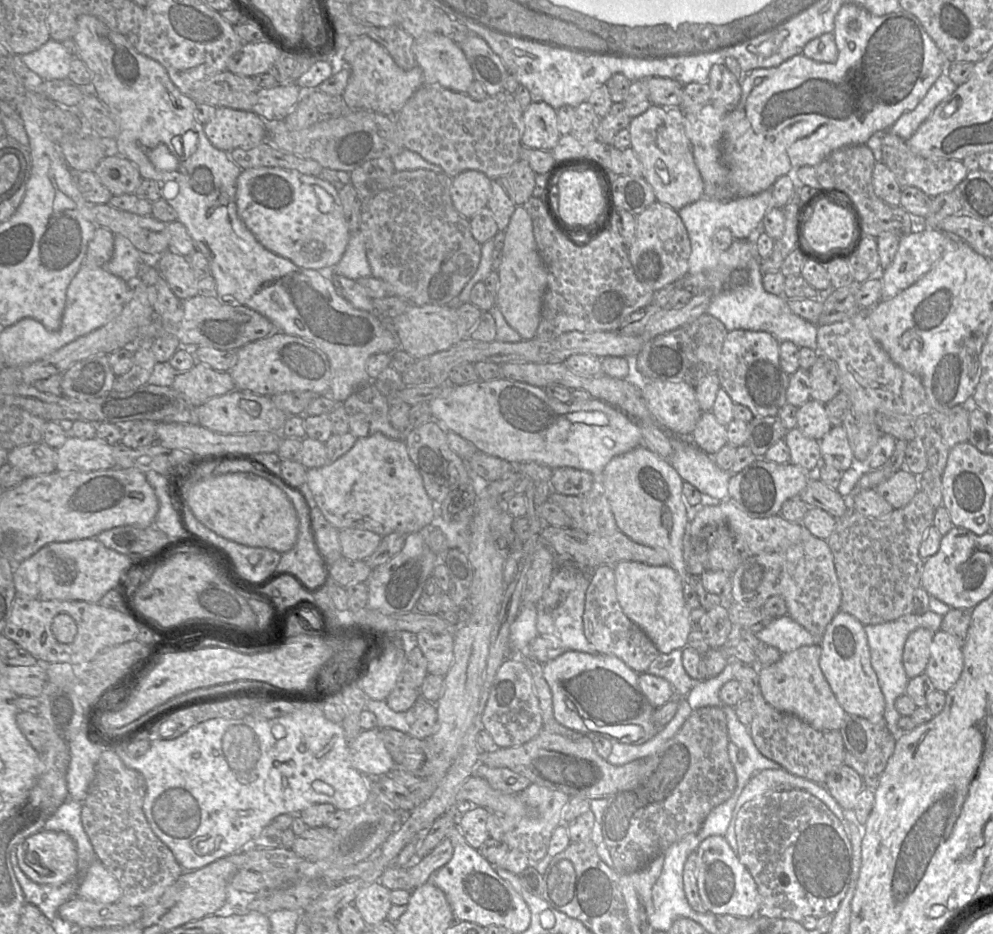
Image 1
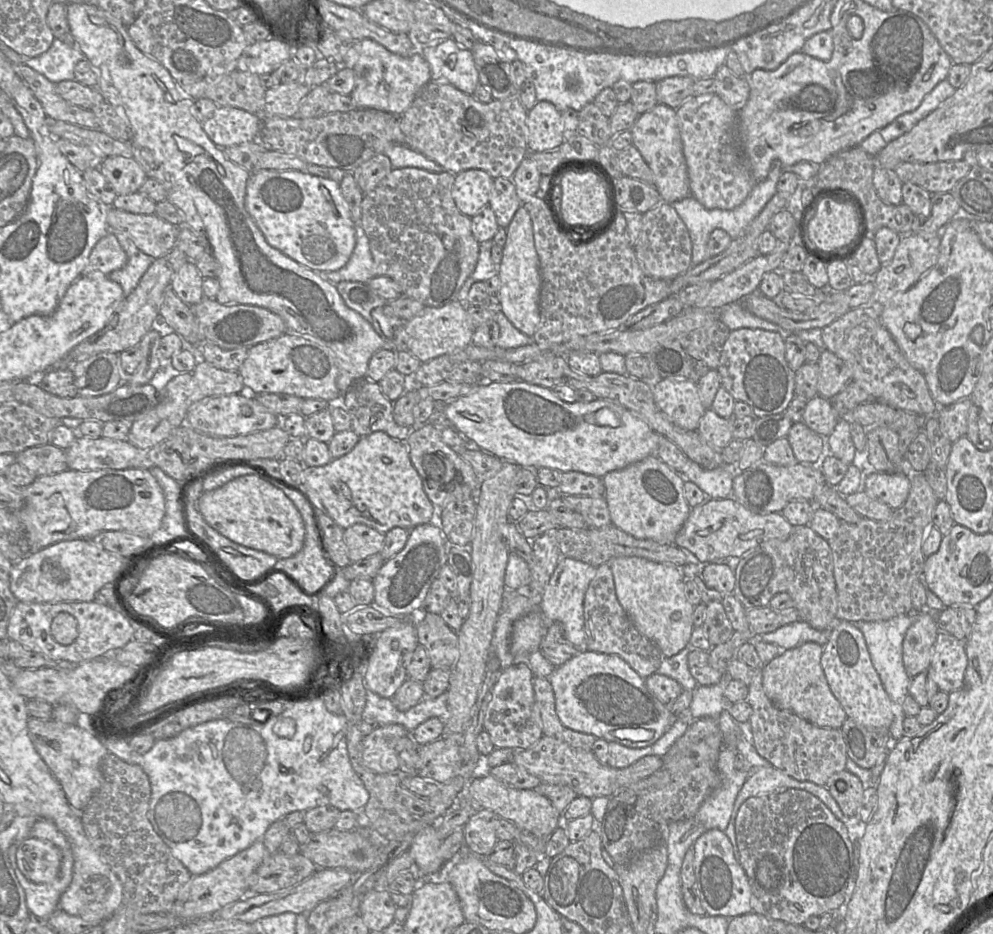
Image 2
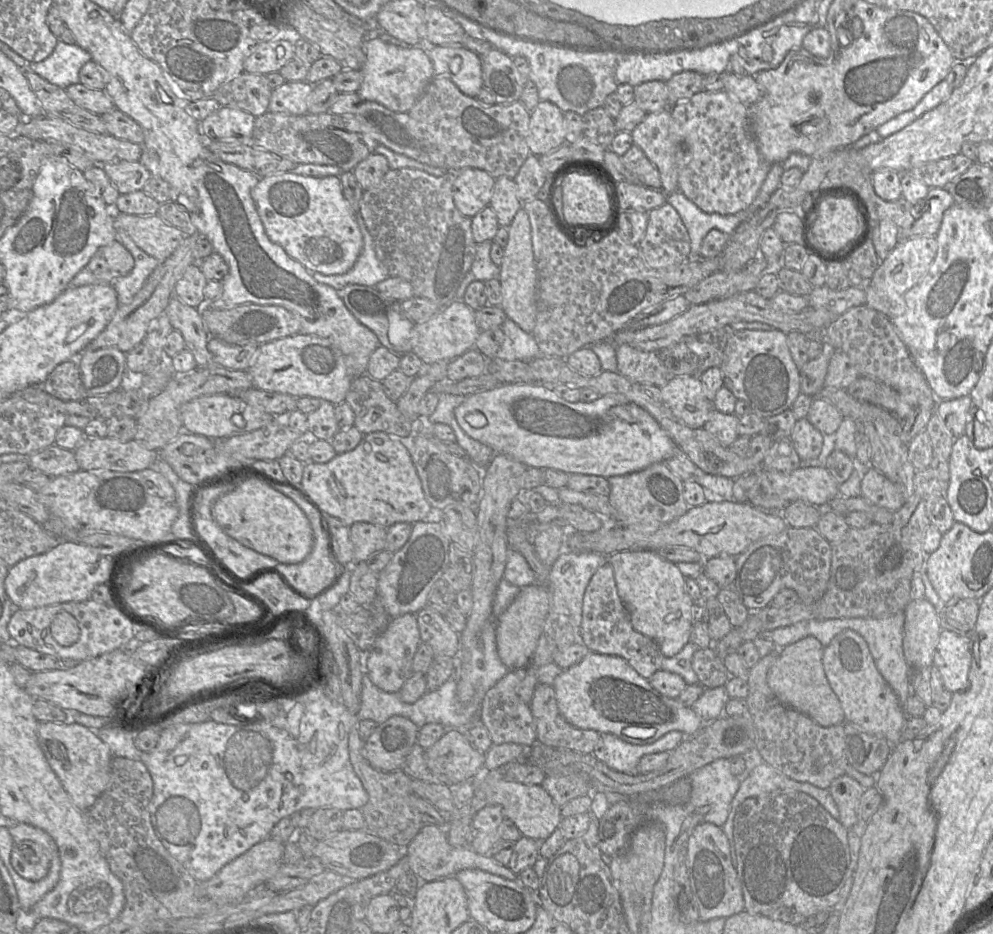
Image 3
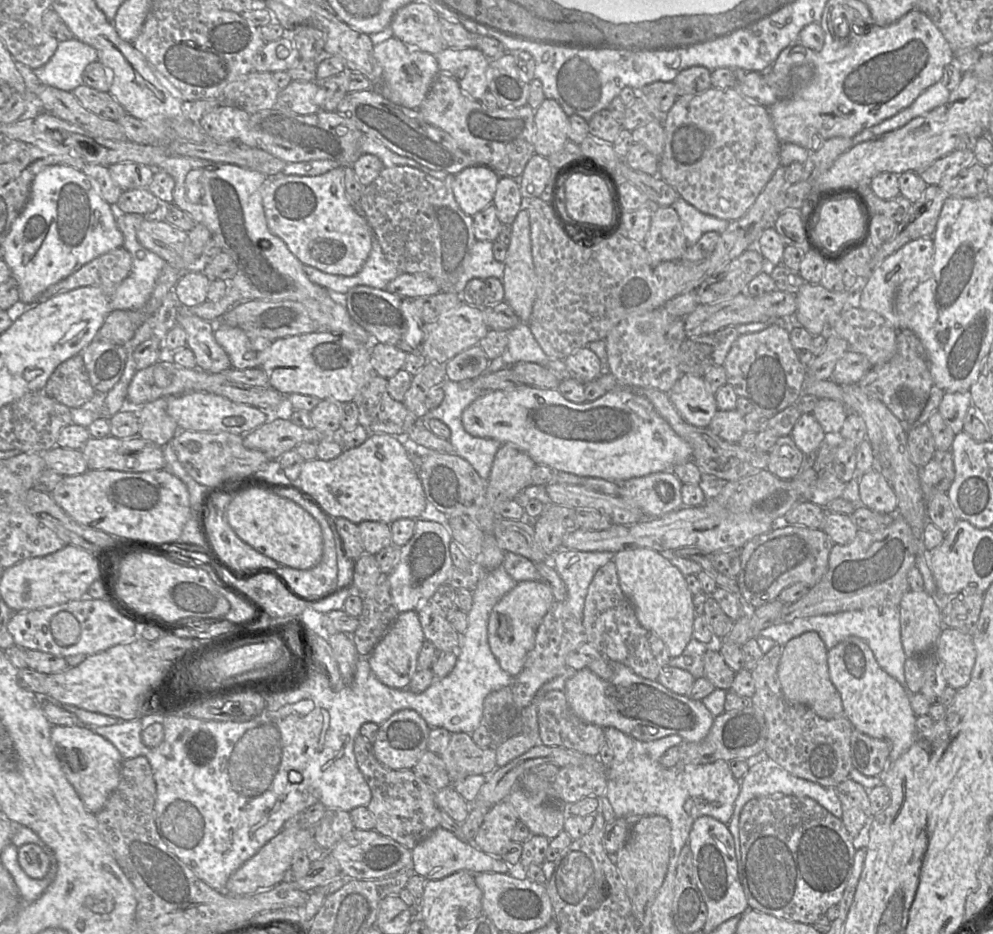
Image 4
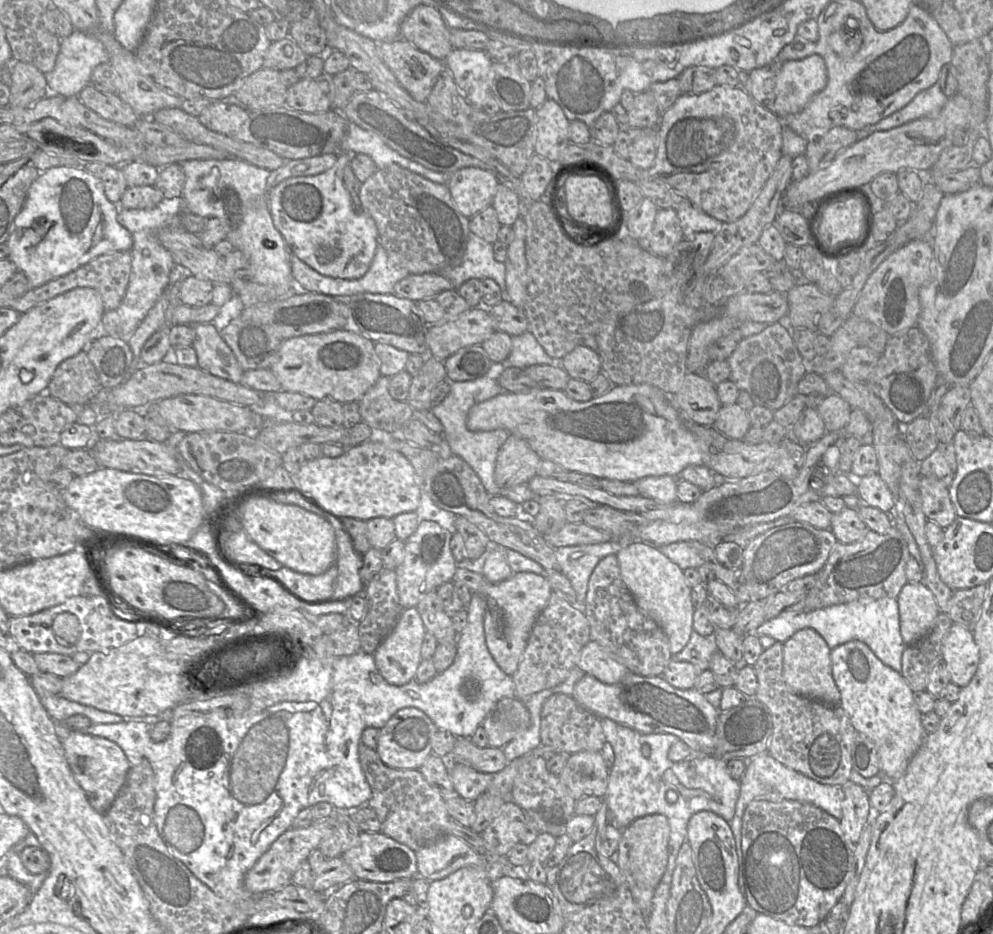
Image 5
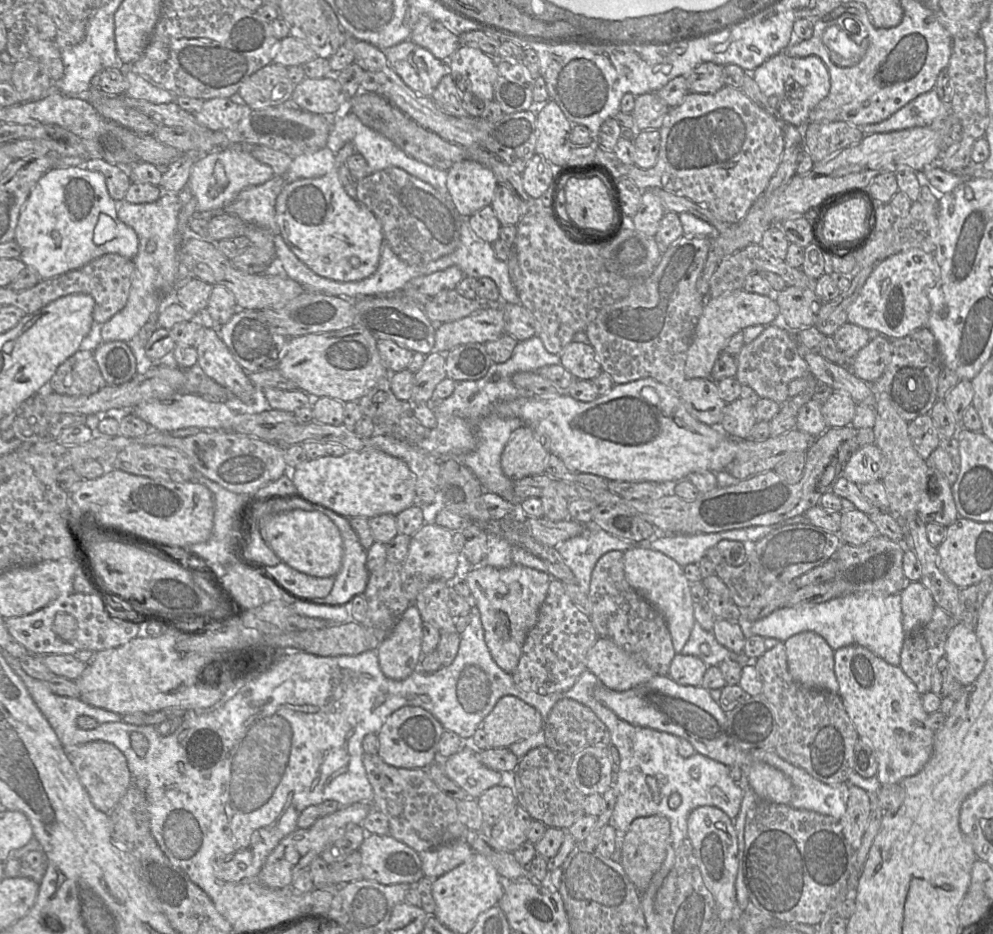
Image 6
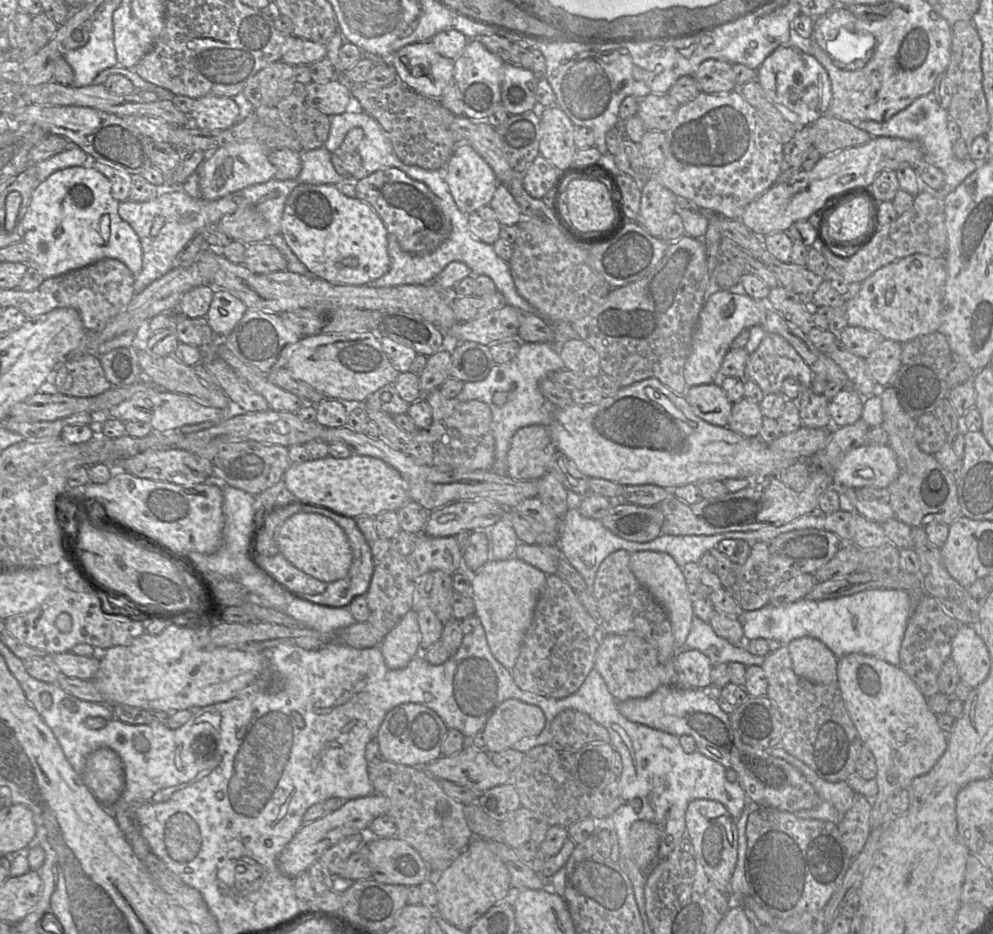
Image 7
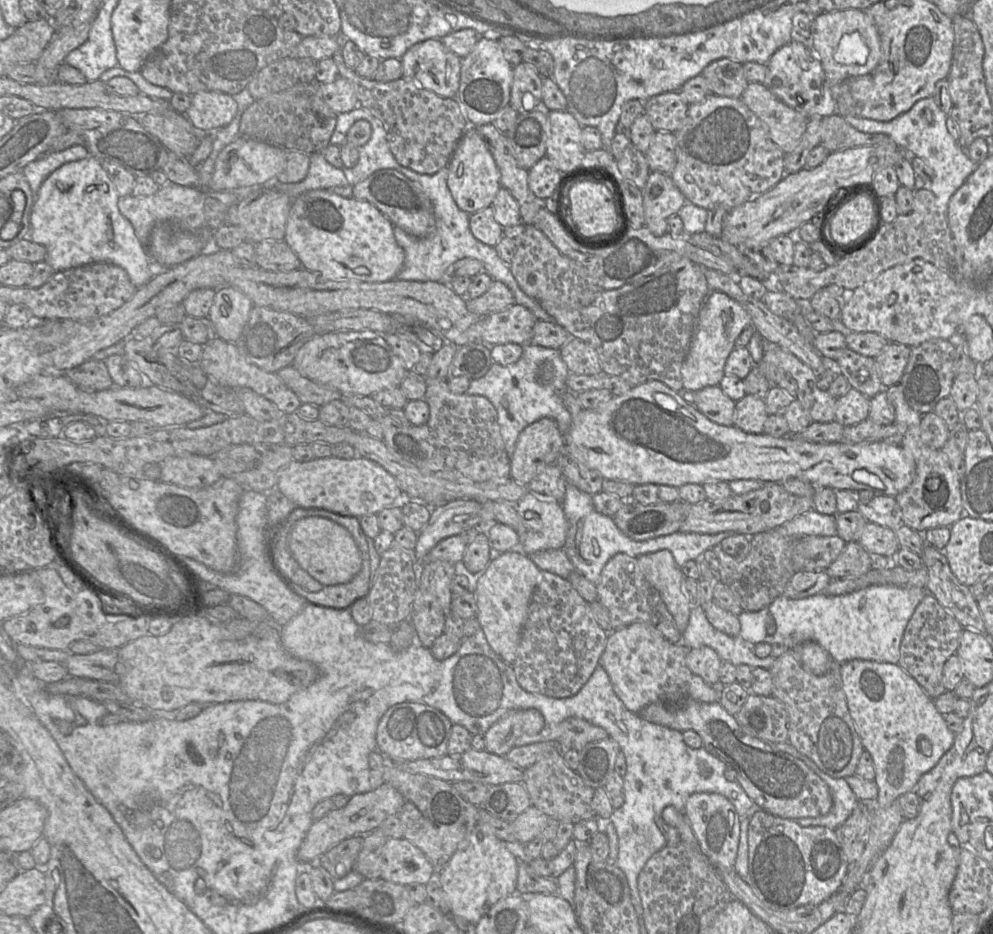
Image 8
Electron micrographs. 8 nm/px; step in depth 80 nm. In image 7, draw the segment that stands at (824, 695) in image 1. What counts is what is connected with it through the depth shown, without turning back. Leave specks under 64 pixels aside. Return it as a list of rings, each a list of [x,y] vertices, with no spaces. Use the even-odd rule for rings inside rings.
[[[802,637],[792,640],[787,648],[793,670],[799,677],[816,684],[838,683],[839,658],[823,642],[813,637]]]

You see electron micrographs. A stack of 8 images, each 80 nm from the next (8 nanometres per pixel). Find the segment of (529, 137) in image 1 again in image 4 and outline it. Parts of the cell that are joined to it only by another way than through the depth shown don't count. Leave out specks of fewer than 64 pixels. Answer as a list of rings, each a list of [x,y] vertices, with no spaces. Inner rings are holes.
[[[545,98],[534,112],[535,154],[548,158],[569,141],[569,117],[553,99]]]

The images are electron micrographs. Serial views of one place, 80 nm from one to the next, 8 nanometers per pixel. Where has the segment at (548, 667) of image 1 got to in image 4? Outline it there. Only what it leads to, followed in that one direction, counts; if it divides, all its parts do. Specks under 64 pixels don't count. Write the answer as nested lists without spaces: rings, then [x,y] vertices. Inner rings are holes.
[[[619,662],[609,663],[613,668],[610,679],[602,679],[588,668],[583,668],[566,681],[563,692],[579,718],[602,728],[616,728],[643,742],[670,735],[681,736],[686,742],[698,742],[707,736],[715,717],[701,700],[677,694],[657,680],[635,674]]]

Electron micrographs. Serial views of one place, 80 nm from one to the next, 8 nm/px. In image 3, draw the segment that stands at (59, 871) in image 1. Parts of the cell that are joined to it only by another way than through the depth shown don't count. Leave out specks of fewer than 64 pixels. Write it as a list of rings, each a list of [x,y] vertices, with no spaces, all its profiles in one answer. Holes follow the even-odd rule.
[[[24,840],[14,844],[11,862],[15,870],[23,878],[34,882],[44,879],[50,869],[47,850],[31,840]]]

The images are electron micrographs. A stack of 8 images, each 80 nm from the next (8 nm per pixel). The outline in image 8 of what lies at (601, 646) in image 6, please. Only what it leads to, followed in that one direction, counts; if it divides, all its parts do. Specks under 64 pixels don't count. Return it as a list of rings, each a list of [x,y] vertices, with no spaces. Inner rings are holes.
[[[634,622],[608,633],[606,647],[599,659],[599,664],[607,672],[613,690],[625,707],[640,713],[652,703],[663,703],[669,707],[679,707],[688,701],[704,703],[718,702],[720,695],[700,676],[693,674],[686,665],[686,656],[691,648],[682,643],[671,643],[658,630],[644,622]]]

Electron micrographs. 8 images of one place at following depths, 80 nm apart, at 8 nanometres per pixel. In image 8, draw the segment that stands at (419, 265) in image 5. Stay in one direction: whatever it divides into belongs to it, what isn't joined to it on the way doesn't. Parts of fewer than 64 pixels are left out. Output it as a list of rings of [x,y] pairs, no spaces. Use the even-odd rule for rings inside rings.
[[[381,169],[353,186],[353,198],[373,204],[394,226],[414,237],[426,237],[435,229],[434,207],[419,184],[394,169]]]

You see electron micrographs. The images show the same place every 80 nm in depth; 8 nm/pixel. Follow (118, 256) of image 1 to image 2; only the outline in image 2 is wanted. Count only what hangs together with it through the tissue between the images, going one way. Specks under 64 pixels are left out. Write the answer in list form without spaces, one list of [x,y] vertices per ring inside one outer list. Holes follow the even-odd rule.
[[[114,233],[121,247],[126,252],[128,261],[123,268],[111,272],[108,277],[120,284],[125,297],[127,297],[136,288],[141,277],[155,259],[139,250],[123,233]]]

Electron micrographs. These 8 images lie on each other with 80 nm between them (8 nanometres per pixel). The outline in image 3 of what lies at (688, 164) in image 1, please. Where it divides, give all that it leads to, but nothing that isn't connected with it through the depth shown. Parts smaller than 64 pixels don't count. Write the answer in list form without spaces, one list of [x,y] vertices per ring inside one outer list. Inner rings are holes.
[[[670,109],[648,113],[631,132],[633,144],[639,147],[657,168],[662,191],[667,195],[678,191],[675,147],[670,141]]]

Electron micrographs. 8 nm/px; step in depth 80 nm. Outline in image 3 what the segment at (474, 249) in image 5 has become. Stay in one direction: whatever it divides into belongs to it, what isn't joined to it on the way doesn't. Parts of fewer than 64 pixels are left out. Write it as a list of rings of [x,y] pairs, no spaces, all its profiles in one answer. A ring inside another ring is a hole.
[[[493,240],[476,243],[476,254],[473,264],[457,289],[455,300],[463,300],[468,286],[473,281],[484,282],[494,278],[499,278],[500,266],[494,264],[490,257],[492,243]]]

